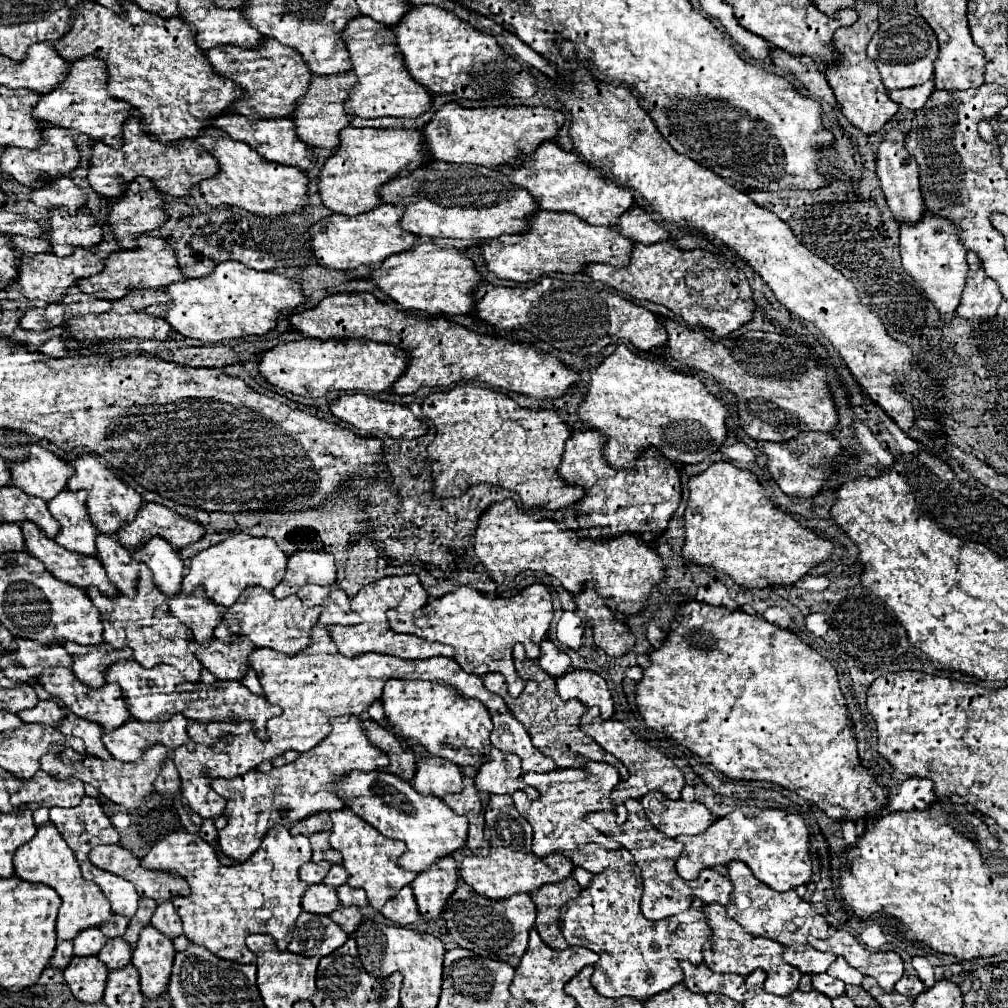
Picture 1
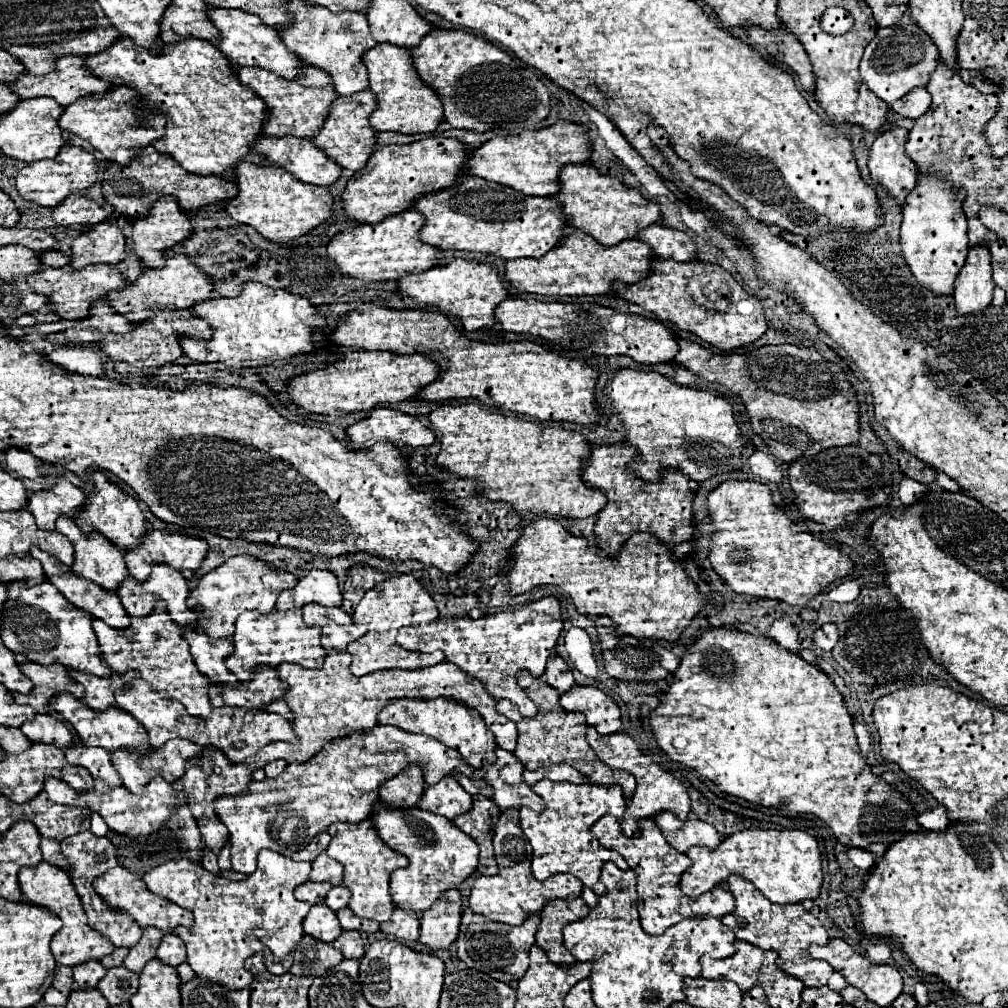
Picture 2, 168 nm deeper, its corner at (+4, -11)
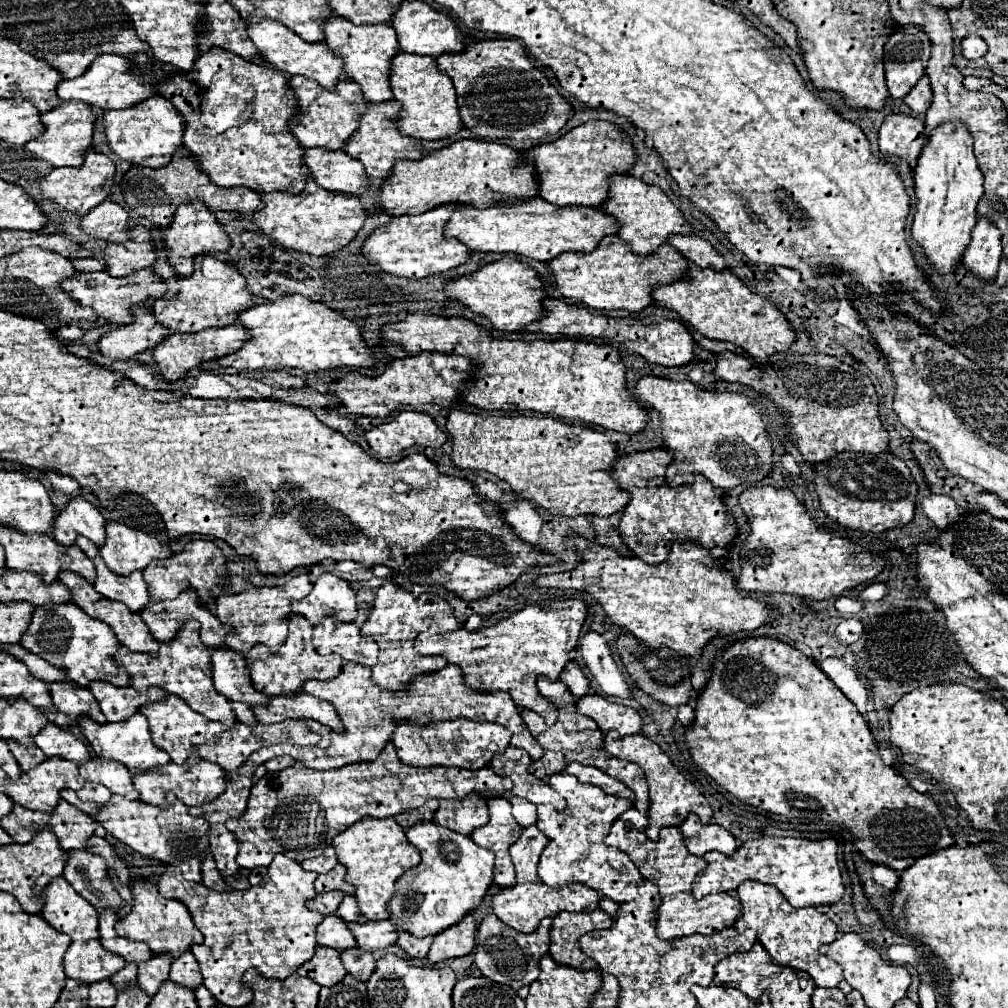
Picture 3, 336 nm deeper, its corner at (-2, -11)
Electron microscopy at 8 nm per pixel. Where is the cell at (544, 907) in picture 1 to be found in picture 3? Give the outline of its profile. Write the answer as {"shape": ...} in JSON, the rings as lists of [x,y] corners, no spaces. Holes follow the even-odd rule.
{"shape":[[[600,909],[580,911],[580,913],[562,911],[560,915],[554,917],[550,929],[550,957],[556,963],[574,969],[598,969],[594,961],[584,957],[584,953],[578,947],[578,939],[588,931],[608,929],[610,925],[612,925],[612,917],[608,917]]]}

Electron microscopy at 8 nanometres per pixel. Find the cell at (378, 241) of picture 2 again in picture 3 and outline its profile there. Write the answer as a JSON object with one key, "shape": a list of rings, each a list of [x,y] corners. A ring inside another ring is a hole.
{"shape":[[[440,205],[434,211],[426,211],[416,217],[412,215],[392,217],[388,225],[378,227],[372,235],[366,237],[362,245],[362,257],[378,265],[388,275],[408,279],[438,275],[466,263],[470,257],[470,249],[456,239],[444,239],[444,225],[450,219],[452,207],[454,205]]]}

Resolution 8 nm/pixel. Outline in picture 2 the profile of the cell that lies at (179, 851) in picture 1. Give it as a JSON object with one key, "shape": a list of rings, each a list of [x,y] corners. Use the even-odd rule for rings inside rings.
{"shape":[[[262,849],[258,853],[258,869],[252,875],[248,875],[244,881],[228,881],[224,877],[214,877],[202,865],[192,863],[190,859],[186,859],[180,853],[176,859],[148,871],[144,875],[144,883],[148,885],[148,889],[152,893],[162,895],[162,897],[170,899],[172,903],[176,903],[184,909],[190,909],[194,913],[196,923],[192,929],[178,927],[174,931],[188,949],[188,963],[194,969],[194,973],[198,977],[210,979],[212,983],[224,985],[226,989],[244,989],[244,985],[240,985],[240,971],[244,967],[244,961],[254,953],[264,955],[264,965],[266,965],[266,969],[270,969],[272,975],[288,973],[290,963],[294,961],[290,955],[304,935],[302,921],[310,909],[308,903],[298,901],[294,897],[294,889],[296,889],[296,885],[306,883],[308,875],[310,875],[310,863],[296,863],[290,857],[284,857],[276,851]]]}

